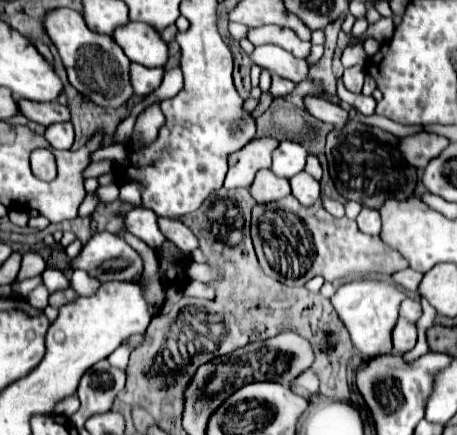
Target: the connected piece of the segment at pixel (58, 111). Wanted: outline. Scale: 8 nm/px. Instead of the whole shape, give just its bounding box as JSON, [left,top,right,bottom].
[17,100,69,126]

